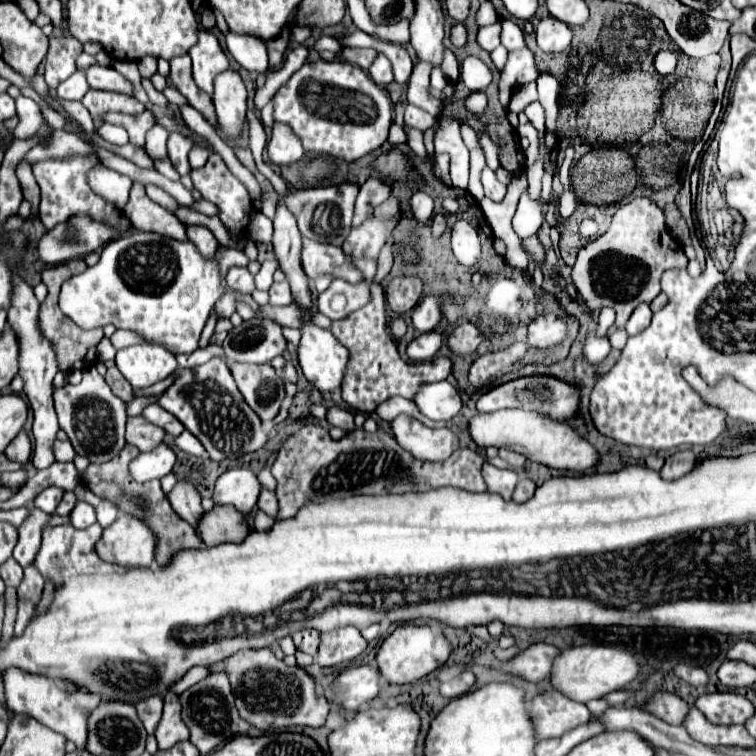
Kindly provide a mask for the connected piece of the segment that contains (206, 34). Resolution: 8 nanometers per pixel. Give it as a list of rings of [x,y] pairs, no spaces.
[[[198,31],[198,42],[188,55],[192,57],[192,77],[198,89],[212,95],[214,93],[214,77],[230,69],[228,57],[220,49],[218,39],[210,31]]]

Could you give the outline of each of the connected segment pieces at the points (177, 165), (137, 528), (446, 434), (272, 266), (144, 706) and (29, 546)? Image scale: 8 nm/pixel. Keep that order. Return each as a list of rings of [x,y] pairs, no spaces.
[[[172,133],[168,139],[168,157],[172,161],[172,167],[180,173],[180,177],[190,175],[190,163],[188,163],[188,151],[192,149],[192,141],[184,135]]]
[[[122,513],[110,527],[104,529],[100,543],[96,545],[96,551],[108,563],[118,563],[124,567],[148,567],[154,563],[156,543],[158,537],[144,519],[136,519],[134,515]]]
[[[398,415],[390,425],[396,441],[420,461],[446,461],[460,449],[460,441],[450,429],[430,429],[408,415]]]
[[[270,259],[270,261],[264,261],[258,275],[256,275],[256,287],[270,287],[272,285],[272,275],[274,271],[278,269],[278,261],[276,259]]]
[[[152,695],[152,697],[134,705],[138,711],[138,717],[140,717],[140,721],[148,733],[154,733],[158,721],[162,717],[162,705],[164,705],[162,695]]]
[[[36,507],[30,509],[28,519],[18,527],[18,543],[14,547],[14,559],[22,565],[28,567],[36,553],[40,551],[40,533],[42,527],[50,521],[52,515],[44,515],[42,511],[36,511]]]

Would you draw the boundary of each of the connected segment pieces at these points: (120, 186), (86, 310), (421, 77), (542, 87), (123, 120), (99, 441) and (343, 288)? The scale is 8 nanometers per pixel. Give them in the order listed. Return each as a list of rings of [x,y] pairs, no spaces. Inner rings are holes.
[[[104,165],[96,167],[96,171],[92,171],[92,175],[88,175],[88,183],[98,195],[104,195],[104,199],[108,199],[112,203],[118,203],[120,209],[126,205],[128,191],[132,187],[130,177],[120,175],[112,169],[106,169]]]
[[[132,229],[128,235],[106,243],[94,267],[70,277],[62,285],[60,309],[78,327],[104,327],[112,323],[140,333],[150,343],[166,345],[172,353],[192,353],[198,349],[198,339],[212,307],[226,291],[232,291],[238,303],[246,303],[256,315],[262,315],[262,307],[252,295],[242,295],[222,285],[216,257],[204,257],[190,239],[178,241]]]
[[[416,61],[414,73],[408,83],[408,103],[424,109],[432,117],[438,117],[442,109],[442,101],[430,93],[430,71],[432,67],[428,63]]]
[[[542,73],[538,77],[538,95],[546,109],[546,131],[556,139],[556,119],[558,119],[558,79],[550,73]]]
[[[152,113],[136,115],[136,117],[120,117],[120,125],[126,127],[128,131],[129,142],[136,147],[144,147],[144,135],[152,127]]]
[[[92,365],[84,371],[80,385],[66,385],[62,389],[54,389],[54,405],[60,427],[66,431],[74,451],[90,459],[90,463],[106,463],[114,455],[122,451],[124,441],[124,425],[126,425],[126,403],[120,401],[104,381],[104,377]]]
[[[334,279],[332,285],[316,299],[318,311],[332,321],[350,315],[352,311],[356,311],[356,307],[362,307],[364,303],[368,303],[368,281],[348,283],[344,279]]]

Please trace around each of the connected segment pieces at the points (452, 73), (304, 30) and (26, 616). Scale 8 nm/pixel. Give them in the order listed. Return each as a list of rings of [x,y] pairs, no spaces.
[[[446,51],[446,55],[444,55],[444,63],[442,63],[442,73],[446,75],[446,79],[450,81],[450,83],[456,83],[458,81],[458,75],[460,75],[460,67],[458,67],[458,61],[456,61],[456,57],[454,57],[454,53],[450,53],[450,51]]]
[[[293,26],[290,37],[289,43],[297,42],[297,43],[304,43],[307,38],[311,36],[311,28],[306,26]]]
[[[34,567],[24,569],[24,579],[18,587],[18,619],[16,619],[16,629],[14,635],[22,635],[34,617],[34,609],[42,597],[44,589],[44,579],[38,575]]]

